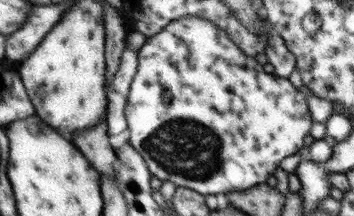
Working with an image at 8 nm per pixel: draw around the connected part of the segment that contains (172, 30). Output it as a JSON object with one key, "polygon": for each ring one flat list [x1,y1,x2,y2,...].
{"polygon":[[186,16,172,20,160,33,146,38,144,45,138,51,137,72,131,81,125,116,130,133,129,143,142,155,151,174,161,181,170,181,174,185,187,187,202,195,226,194,264,184,268,177,274,174,284,157,298,153,304,145,304,137,308,135,314,122,305,95,297,90,288,78,267,73,262,66,257,60,240,51,236,43,229,38,227,31,221,30,215,23,200,16]]}

